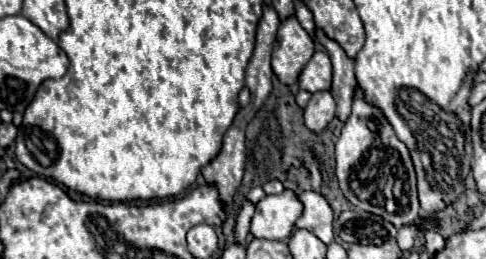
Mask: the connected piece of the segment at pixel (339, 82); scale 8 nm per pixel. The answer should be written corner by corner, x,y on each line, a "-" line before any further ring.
317,30
317,40
325,46
327,54
331,56
333,62
333,84
331,84
331,94
337,100
337,112
335,116
345,122
351,114
351,104
353,104
353,94
357,90
357,80
355,80
355,60
345,56
343,48
329,40
321,30

